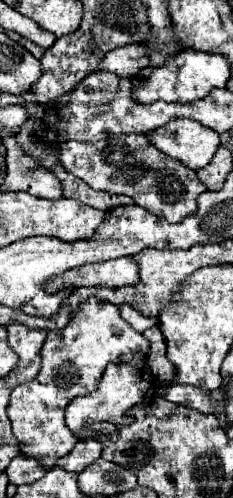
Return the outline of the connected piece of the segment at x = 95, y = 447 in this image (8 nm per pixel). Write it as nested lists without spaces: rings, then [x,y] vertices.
[[[78,440],[78,444],[60,460],[56,460],[58,468],[64,468],[68,472],[82,472],[84,468],[88,468],[94,460],[100,458],[102,452],[102,444],[98,440]]]

